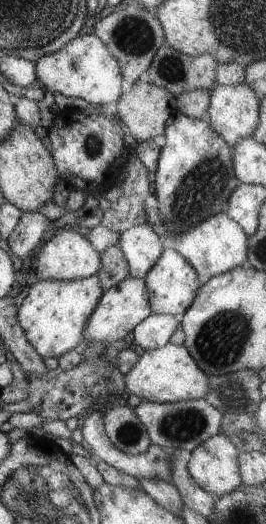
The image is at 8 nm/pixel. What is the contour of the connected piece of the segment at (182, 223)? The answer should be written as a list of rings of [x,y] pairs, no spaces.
[[[177,111],[167,121],[164,135],[167,141],[165,147],[160,149],[160,157],[154,172],[152,202],[159,209],[162,223],[168,233],[183,234],[215,215],[226,213],[229,199],[240,184],[234,173],[233,149],[216,132],[213,132],[206,117],[192,119]]]

